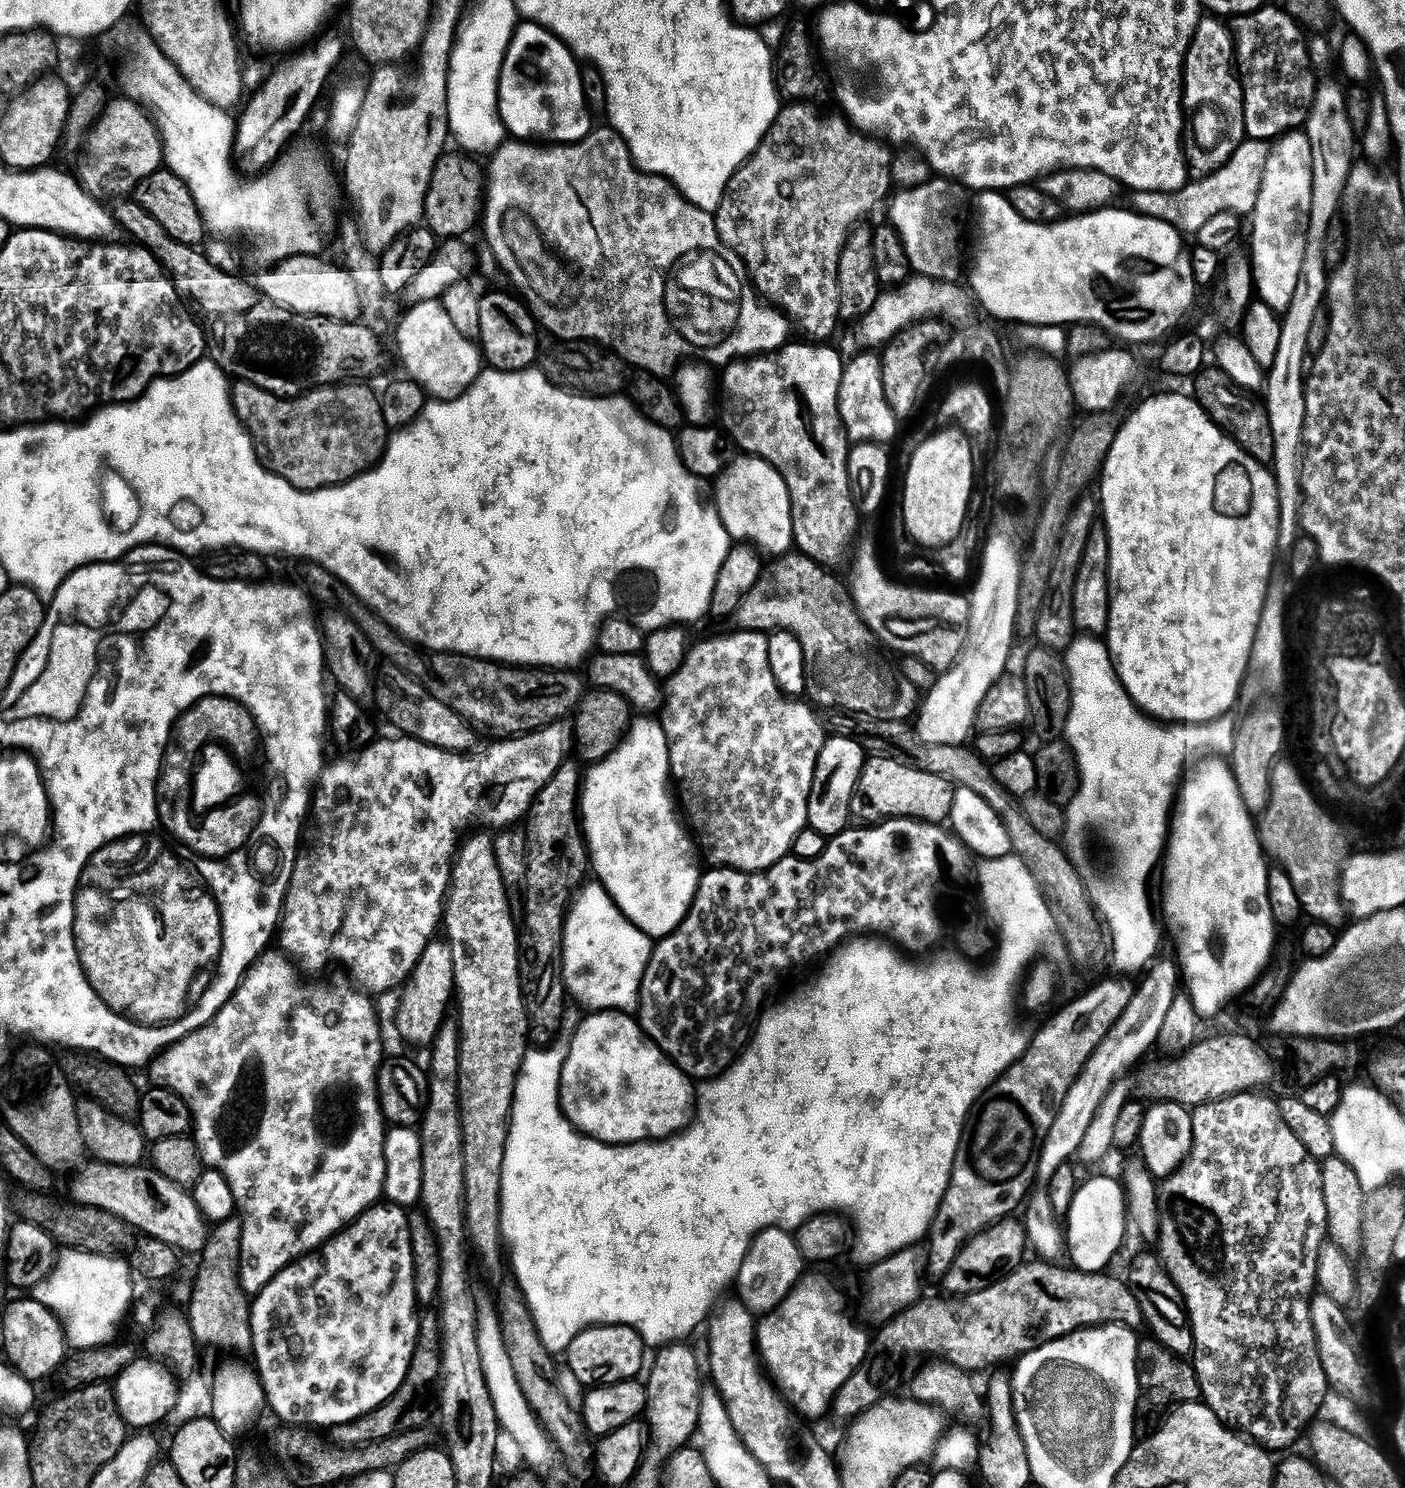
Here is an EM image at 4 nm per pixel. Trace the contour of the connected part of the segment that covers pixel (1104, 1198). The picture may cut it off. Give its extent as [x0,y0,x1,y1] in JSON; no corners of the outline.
[1066,1176,1128,1271]

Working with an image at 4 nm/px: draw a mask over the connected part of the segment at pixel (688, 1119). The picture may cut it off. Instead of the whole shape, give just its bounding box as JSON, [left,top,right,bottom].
[560,1010,698,1146]

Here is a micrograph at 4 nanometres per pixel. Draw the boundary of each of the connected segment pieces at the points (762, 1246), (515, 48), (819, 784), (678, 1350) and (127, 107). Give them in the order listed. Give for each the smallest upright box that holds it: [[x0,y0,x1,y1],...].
[[735,1228,806,1314],[500,22,593,145],[808,734,865,838],[640,1342,702,1470],[76,98,164,203]]

